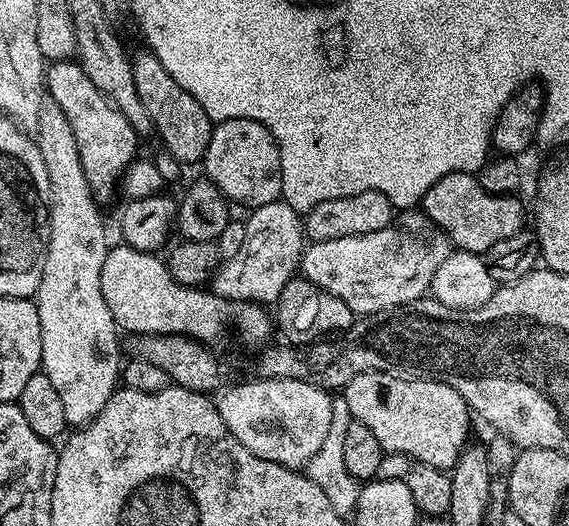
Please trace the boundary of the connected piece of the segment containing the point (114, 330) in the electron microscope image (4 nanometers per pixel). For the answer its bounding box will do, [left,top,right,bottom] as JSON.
[35,101,123,429]

